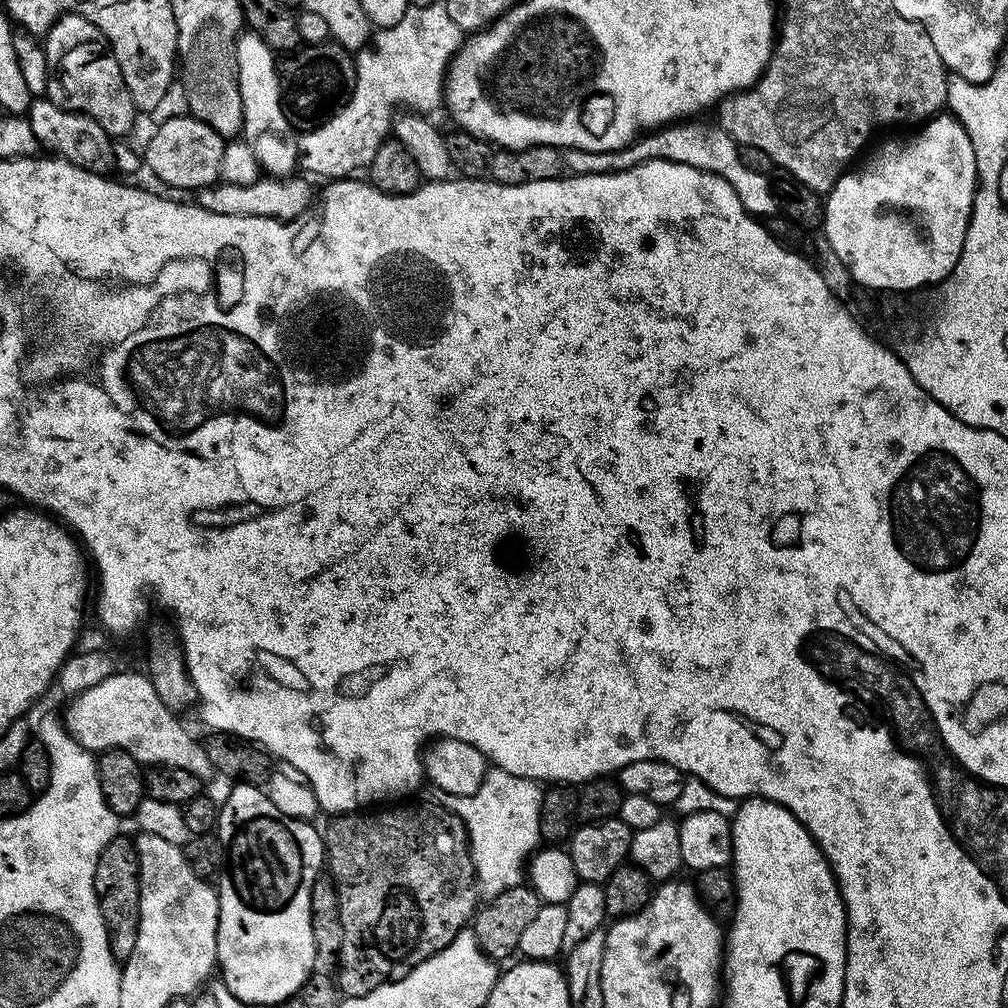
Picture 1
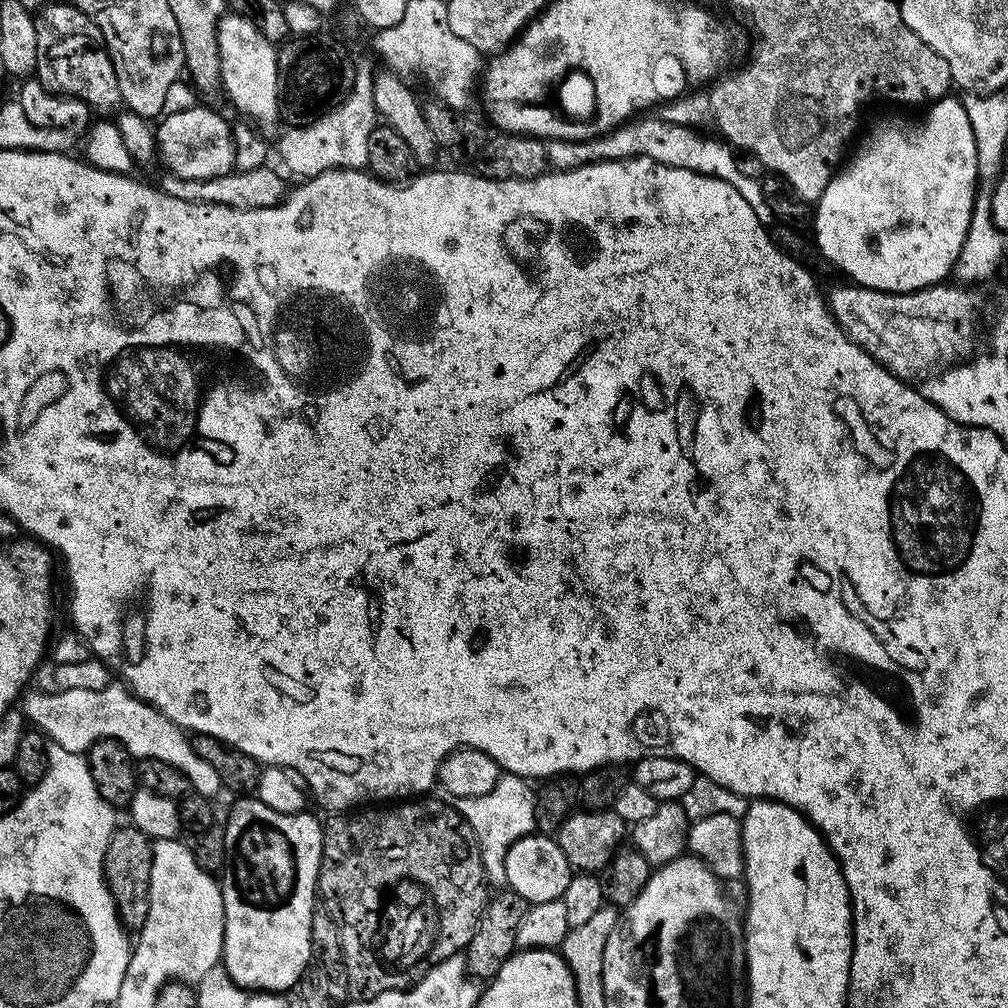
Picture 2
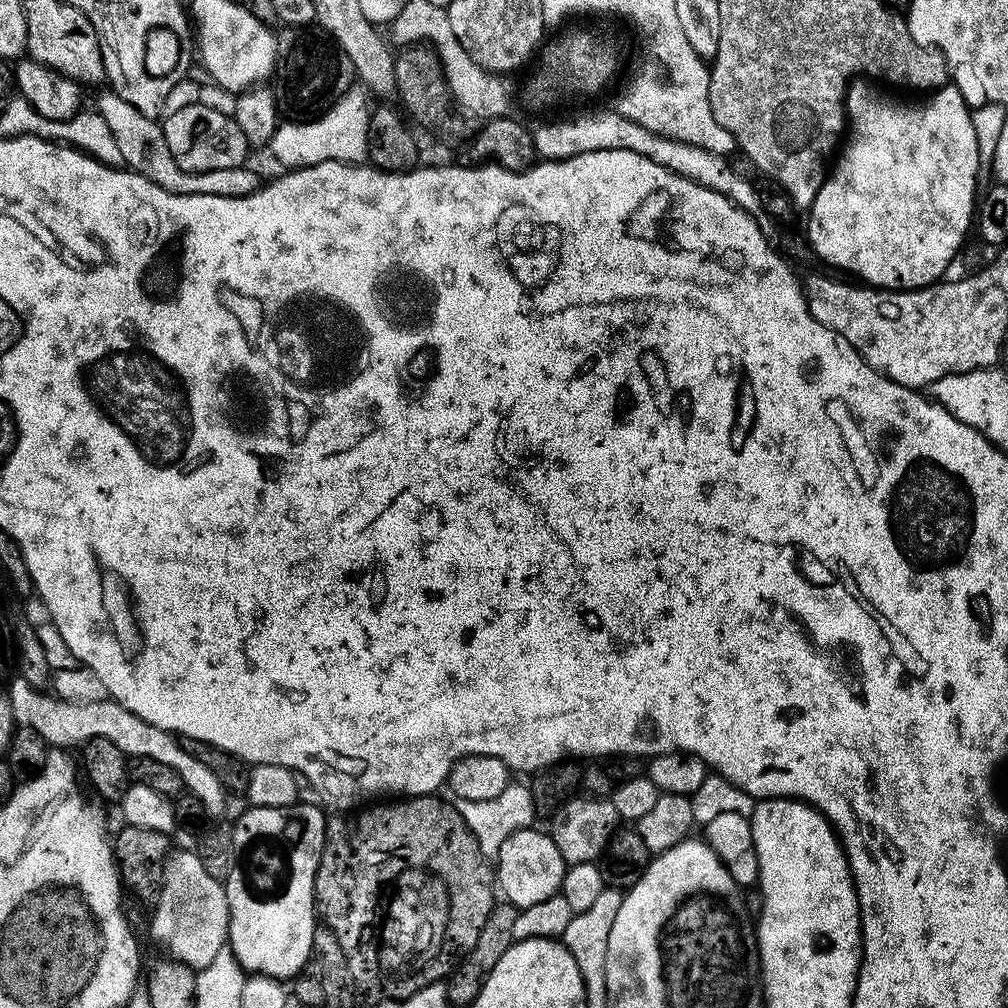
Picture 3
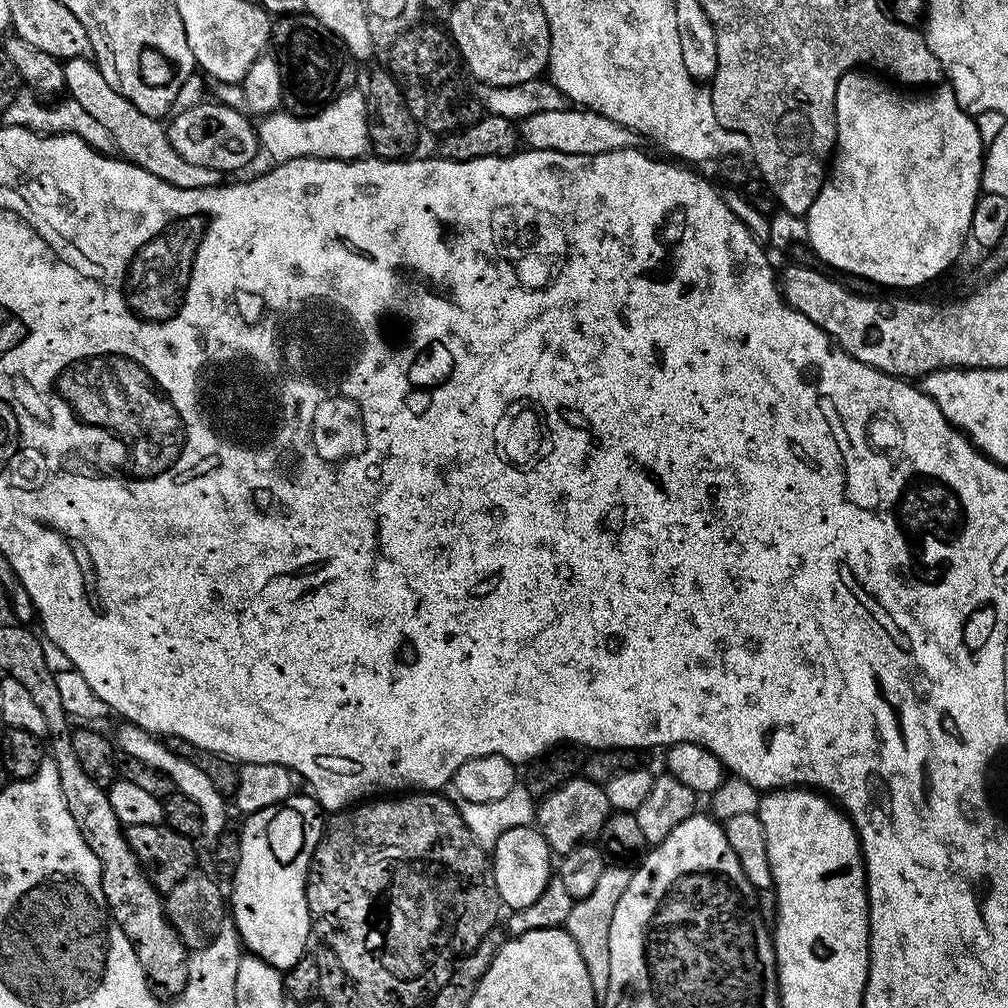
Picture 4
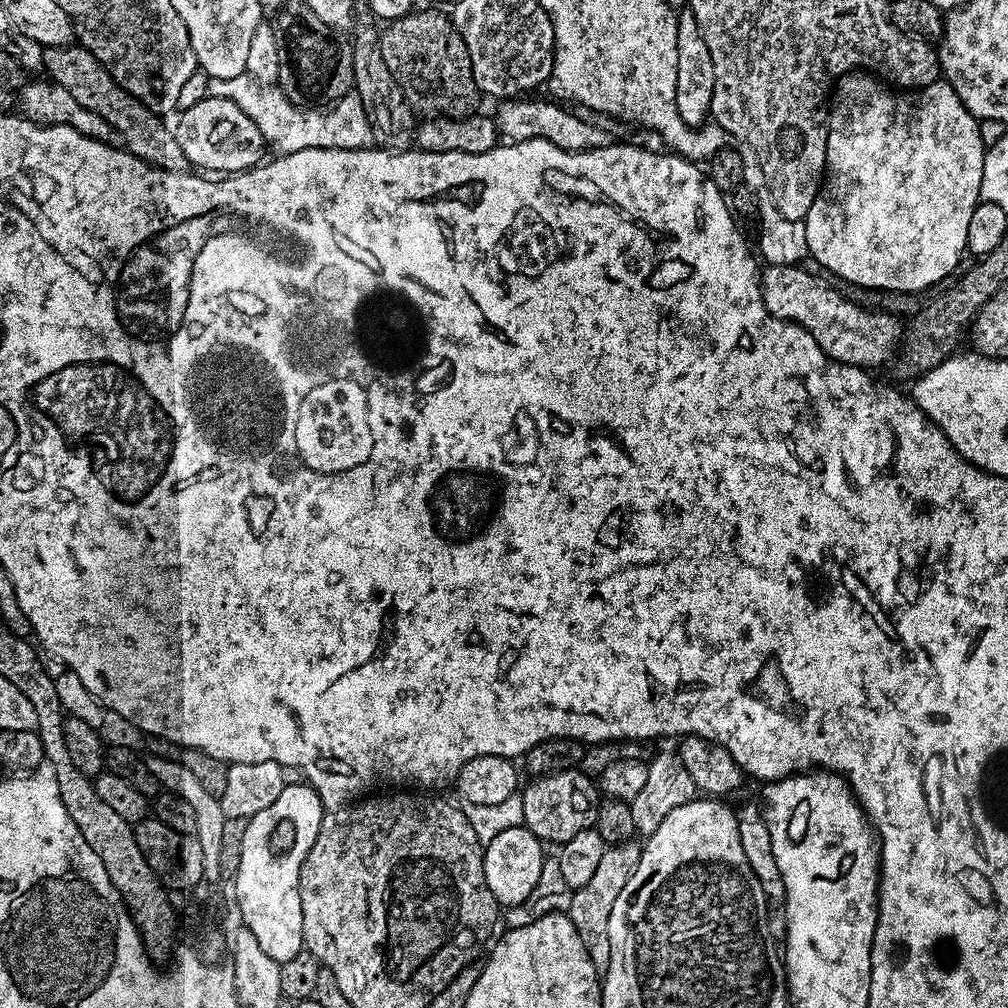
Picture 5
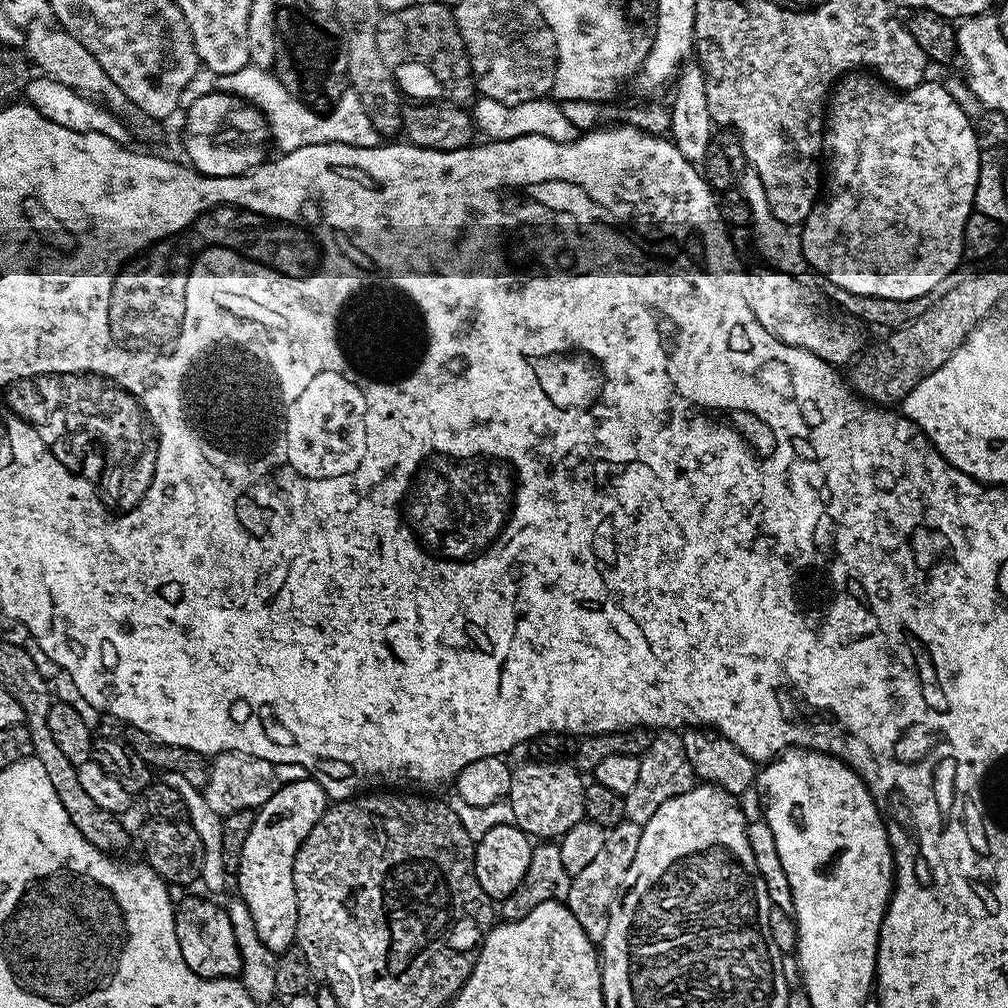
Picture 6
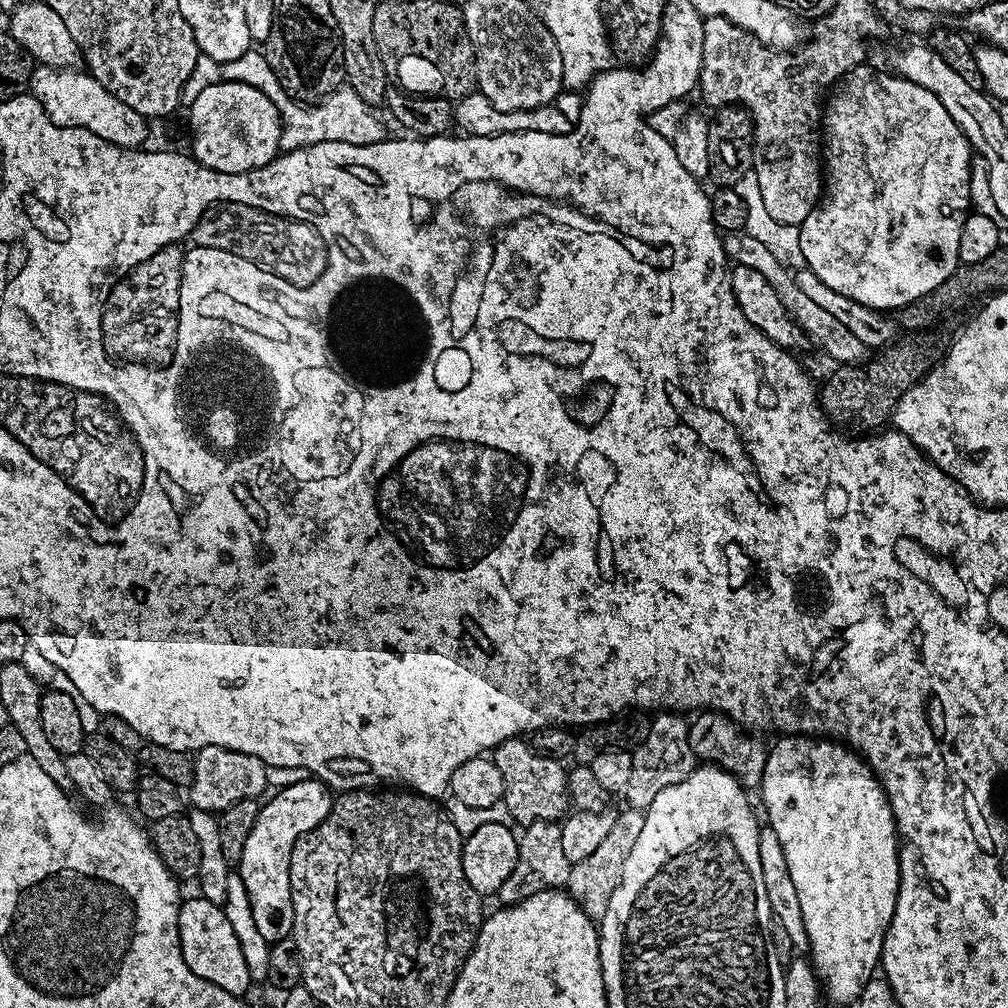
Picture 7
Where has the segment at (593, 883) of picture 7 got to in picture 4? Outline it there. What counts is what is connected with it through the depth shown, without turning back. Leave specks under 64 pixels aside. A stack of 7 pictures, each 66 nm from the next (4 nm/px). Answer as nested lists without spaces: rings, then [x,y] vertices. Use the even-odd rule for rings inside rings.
[[[605,867],[602,878],[594,886],[586,898],[575,901],[570,910],[570,918],[566,918],[564,929],[574,938],[574,946],[578,946],[578,954],[582,954],[582,963],[590,973],[590,986],[594,986],[597,997],[603,998],[610,986],[610,922],[614,919],[614,910],[622,898],[626,886],[630,886],[633,869]]]

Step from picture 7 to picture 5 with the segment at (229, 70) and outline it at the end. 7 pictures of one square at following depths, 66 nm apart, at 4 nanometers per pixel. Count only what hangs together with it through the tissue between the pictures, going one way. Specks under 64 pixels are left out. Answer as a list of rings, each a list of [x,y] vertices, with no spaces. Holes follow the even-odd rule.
[[[248,82],[248,85],[234,96],[244,113],[260,127],[260,132],[270,148],[273,148],[273,153],[287,154],[303,148],[362,148],[369,143],[368,119],[359,96],[341,96],[329,107],[332,108],[329,112],[316,112],[320,110],[305,110],[289,100],[283,91],[273,90],[270,86],[263,88],[257,83]]]

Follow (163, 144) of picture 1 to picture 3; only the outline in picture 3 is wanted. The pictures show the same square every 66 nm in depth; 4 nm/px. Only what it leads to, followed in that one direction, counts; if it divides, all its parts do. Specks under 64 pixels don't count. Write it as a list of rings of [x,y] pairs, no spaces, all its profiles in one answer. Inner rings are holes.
[[[205,102],[185,106],[175,111],[170,117],[163,118],[162,127],[166,146],[174,154],[174,162],[182,166],[184,172],[201,172],[202,170],[230,170],[241,167],[250,153],[250,145],[238,122],[227,111],[219,112]]]

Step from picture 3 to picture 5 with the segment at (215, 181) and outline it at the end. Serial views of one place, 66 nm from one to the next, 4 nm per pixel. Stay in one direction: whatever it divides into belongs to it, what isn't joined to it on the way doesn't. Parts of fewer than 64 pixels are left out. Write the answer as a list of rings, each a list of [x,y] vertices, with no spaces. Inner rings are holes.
[[[73,42],[67,46],[53,48],[46,56],[46,72],[55,83],[70,90],[73,98],[79,102],[81,109],[97,112],[105,116],[107,123],[124,135],[123,143],[127,151],[139,160],[164,168],[168,172],[183,172],[189,167],[188,159],[182,154],[182,146],[178,146],[173,133],[163,124],[163,119],[145,107],[132,95],[128,95],[113,78],[111,72],[90,52]],[[52,75],[52,76],[51,76]],[[128,143],[128,144],[127,144]]]

